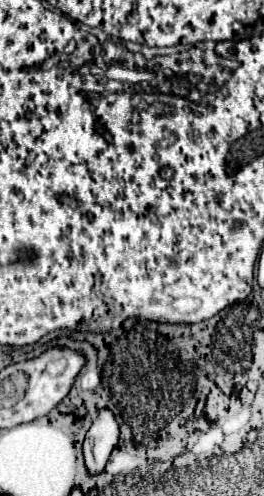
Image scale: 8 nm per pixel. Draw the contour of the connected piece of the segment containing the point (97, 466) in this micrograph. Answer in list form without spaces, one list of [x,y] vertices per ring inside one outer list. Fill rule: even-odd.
[[[101,409],[99,417],[93,421],[91,429],[87,431],[85,443],[83,443],[83,457],[85,467],[89,475],[99,475],[105,471],[107,459],[117,445],[119,439],[119,427],[109,409]]]

